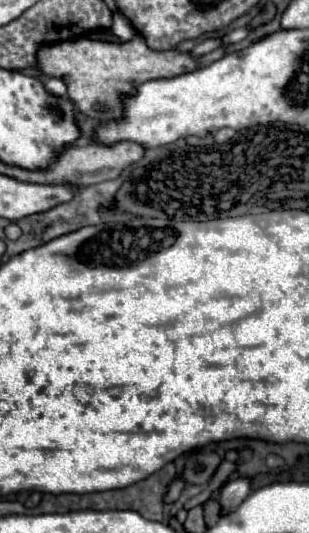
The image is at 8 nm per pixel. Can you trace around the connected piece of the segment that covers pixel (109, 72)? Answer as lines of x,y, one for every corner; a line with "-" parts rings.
134,37
128,43
106,43
94,39
76,39
60,45
42,47
38,53
40,69
46,75
54,75
66,81
68,97
78,109
96,119
110,121
110,117
122,117
122,93
134,93
142,81
178,77
182,73
198,69
198,59
178,49
154,51
146,45
144,37

